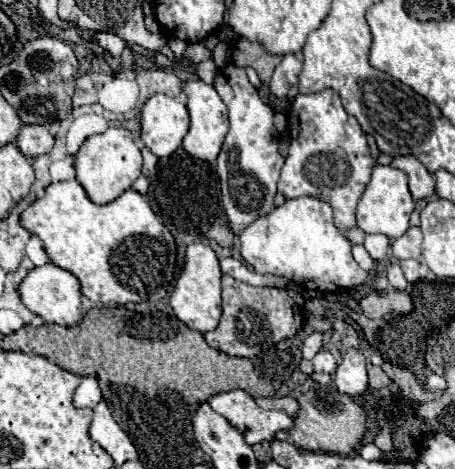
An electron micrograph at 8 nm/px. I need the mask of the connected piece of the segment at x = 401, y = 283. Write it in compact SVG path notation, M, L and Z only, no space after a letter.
M397 263L389 265L389 269L387 269L387 279L389 279L389 283L391 283L391 285L393 285L397 291L405 291L407 281L405 281L403 271L401 271L401 267L399 267Z

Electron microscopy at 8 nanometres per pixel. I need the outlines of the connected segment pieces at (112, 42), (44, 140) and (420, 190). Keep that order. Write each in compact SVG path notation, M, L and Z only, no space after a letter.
M97 33L95 37L97 37L99 45L101 45L107 53L111 53L111 55L121 55L121 51L125 49L123 39L117 37L117 35L113 35L113 33Z
M23 125L17 137L17 147L25 157L35 159L53 149L53 135L43 125Z
M401 155L393 157L391 167L397 167L407 173L409 189L411 189L411 195L415 201L435 195L435 181L433 181L431 173L415 157L401 157Z

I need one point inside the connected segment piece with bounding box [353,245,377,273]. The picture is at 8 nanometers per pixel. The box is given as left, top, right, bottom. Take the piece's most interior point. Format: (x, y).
(360, 253)

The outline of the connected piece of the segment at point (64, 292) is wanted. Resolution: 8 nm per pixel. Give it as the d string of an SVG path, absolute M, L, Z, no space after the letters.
M47 263L43 267L35 267L33 271L29 271L27 277L23 279L23 283L19 285L19 295L21 295L23 305L29 311L33 311L35 315L43 317L45 323L71 327L71 325L77 325L81 321L81 317L85 315L83 307L81 307L83 295L81 295L79 279L73 273L69 273L65 269L59 269L53 263Z

